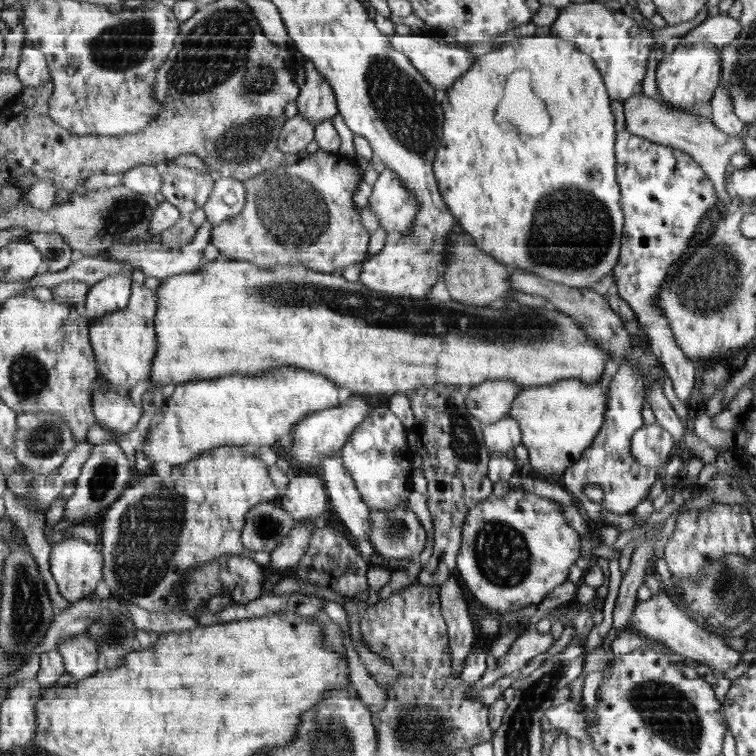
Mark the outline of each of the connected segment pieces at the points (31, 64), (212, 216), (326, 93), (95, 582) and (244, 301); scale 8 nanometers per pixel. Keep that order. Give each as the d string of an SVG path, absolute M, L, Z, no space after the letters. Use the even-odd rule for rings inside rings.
M27 44L27 48L23 50L23 58L19 62L17 72L25 88L41 88L53 84L53 74L49 70L47 54L31 44Z
M219 176L213 188L213 194L205 206L207 220L213 222L213 226L219 226L239 216L245 210L245 204L247 204L245 182Z
M309 60L303 64L305 84L301 86L299 96L299 112L309 116L317 126L325 120L331 120L339 110L339 98L331 82L323 76L323 72Z
M65 538L61 544L55 544L51 552L51 572L55 576L61 598L65 598L69 604L79 604L93 592L105 592L105 566L105 554L97 550L97 546L91 546L89 542L79 538Z
M215 260L203 264L199 272L177 274L161 280L157 288L159 308L155 316L159 350L153 362L151 380L141 390L115 386L103 374L97 380L95 392L121 394L139 398L149 388L183 386L187 382L221 378L229 374L265 374L275 368L293 366L299 370L313 370L327 374L347 394L377 396L377 394L405 394L421 386L433 388L437 384L475 388L487 380L511 380L523 388L547 386L561 380L595 382L603 374L603 364L609 354L603 354L573 318L563 312L545 308L515 308L515 306L487 306L471 308L459 302L441 302L435 298L411 300L381 294L361 282L349 282L341 274L321 274L305 266L275 264L259 268L259 264L243 260Z

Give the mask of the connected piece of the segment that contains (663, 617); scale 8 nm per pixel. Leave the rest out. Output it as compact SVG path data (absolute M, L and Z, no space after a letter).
M663 588L659 590L659 594L655 594L653 598L649 598L647 602L641 602L635 606L633 610L633 616L631 616L631 626L641 632L641 636L647 636L647 638L653 638L653 640L659 640L663 644L667 644L677 656L689 660L689 662L697 662L697 664L703 664L703 666L709 666L709 670L721 670L721 672L727 672L727 670L733 670L741 656L737 650L731 650L731 646L725 644L723 636L717 634L717 632L711 632L707 628L701 628L697 626L695 622L687 620L673 604L671 600L667 598L667 594L663 592Z

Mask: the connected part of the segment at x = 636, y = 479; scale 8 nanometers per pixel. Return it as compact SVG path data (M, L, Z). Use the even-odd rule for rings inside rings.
M619 364L619 370L611 378L611 392L609 392L607 412L605 412L605 422L601 432L597 434L593 444L583 452L579 462L575 462L575 466L571 466L569 470L561 474L559 484L573 494L577 508L583 512L585 522L589 522L591 526L599 524L601 508L611 510L619 516L633 512L641 504L641 500L647 496L649 486L653 484L653 478L647 478L647 468L643 468L643 464L639 464L631 452L631 440L635 432L645 424L641 414L645 404L645 394L643 394L645 384L647 380L639 378L639 370L635 370L635 366ZM587 486L603 490L601 502L593 502L585 496L583 488Z

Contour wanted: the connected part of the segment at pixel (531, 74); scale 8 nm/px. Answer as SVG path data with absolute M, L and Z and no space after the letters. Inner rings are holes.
M539 32L535 36L525 36L525 38L515 38L511 42L505 42L505 44L495 44L491 52L483 54L483 56L477 56L473 60L473 64L445 90L441 92L441 98L445 100L445 118L447 122L443 122L443 146L439 148L439 154L437 154L437 162L435 162L435 174L437 174L437 180L439 180L439 188L443 192L443 200L447 204L447 208L451 210L451 216L455 216L455 222L459 222L461 230L465 236L469 236L471 244L475 248L479 248L483 254L487 254L489 258L493 258L497 264L503 264L507 270L523 270L523 272L529 272L529 274L535 274L535 276L541 276L553 284L561 284L561 286L569 286L569 288L587 288L587 286L593 286L593 282L597 282L599 278L605 278L605 272L611 272L611 268L615 266L617 262L617 252L621 250L621 226L625 222L625 218L621 218L621 204L619 204L619 188L617 188L617 182L615 182L615 154L613 154L613 140L615 140L615 130L613 130L613 114L611 114L611 108L609 108L609 94L605 94L605 82L603 82L603 76L599 72L599 68L595 66L593 58L585 52L579 52L575 44L563 40L563 38L557 38L557 36L549 36L547 32Z

